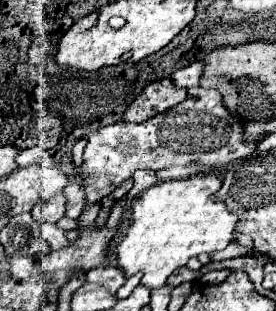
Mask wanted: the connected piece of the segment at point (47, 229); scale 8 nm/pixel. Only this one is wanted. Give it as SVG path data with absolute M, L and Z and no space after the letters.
M40 223L36 225L36 235L46 239L50 243L50 247L56 251L56 249L64 249L68 245L66 237L64 237L64 231L56 225L50 225L50 223Z

